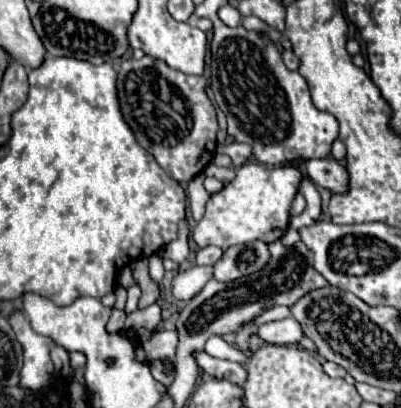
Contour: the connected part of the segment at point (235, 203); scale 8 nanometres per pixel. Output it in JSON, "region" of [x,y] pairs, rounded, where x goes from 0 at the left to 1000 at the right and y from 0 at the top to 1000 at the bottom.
{"region":[[[618,397],[589,412],[589,436],[569,446],[549,471],[529,475],[514,500],[509,534],[479,564],[479,583],[494,608],[544,603],[554,613],[584,598],[613,598],[653,588],[663,598],[693,588],[718,564],[723,505],[743,471],[753,426],[733,407],[673,412],[648,397]]]}

